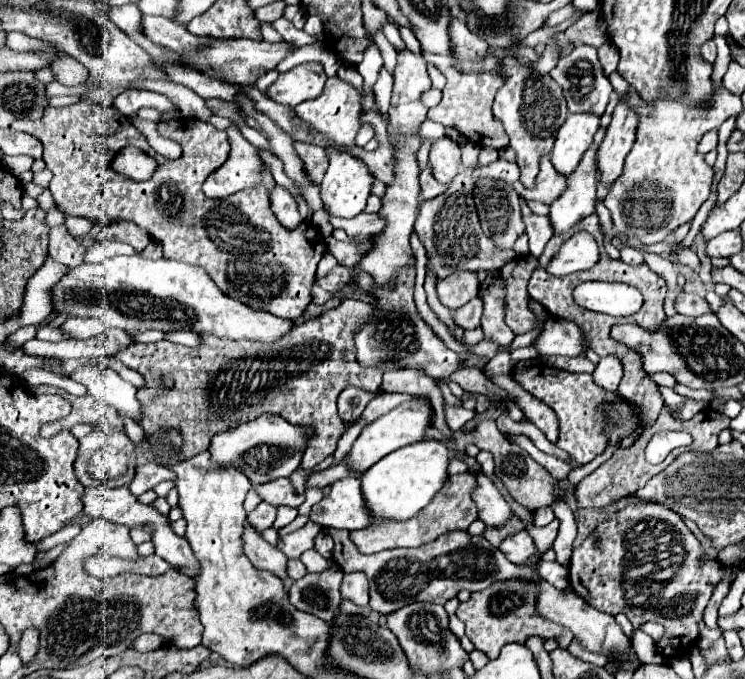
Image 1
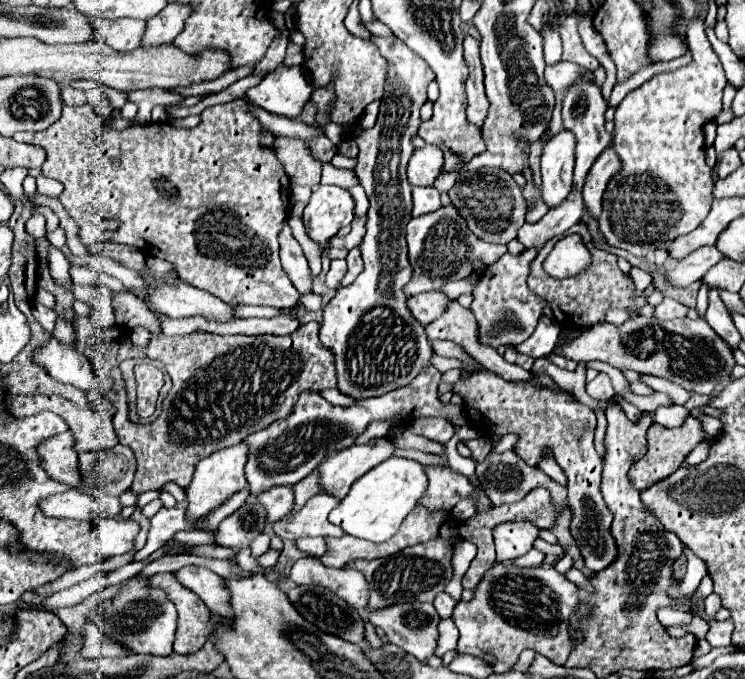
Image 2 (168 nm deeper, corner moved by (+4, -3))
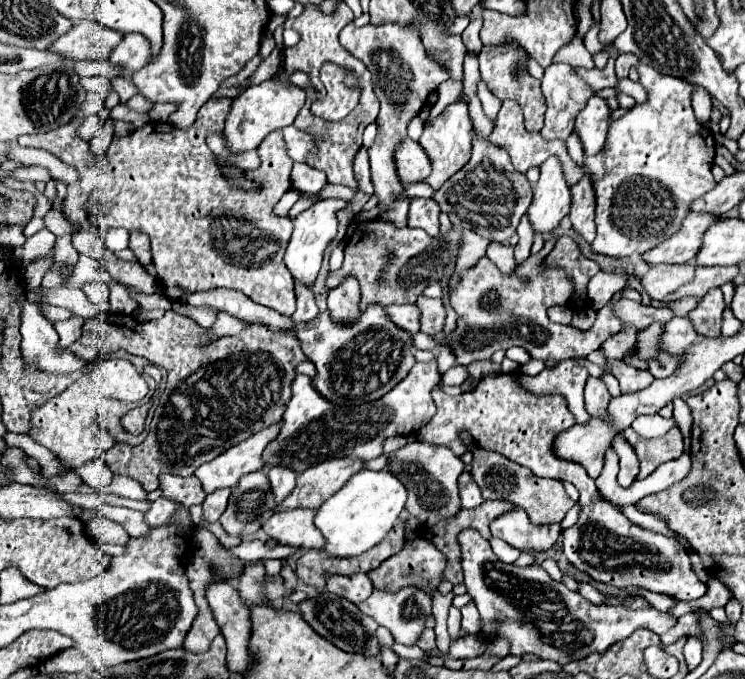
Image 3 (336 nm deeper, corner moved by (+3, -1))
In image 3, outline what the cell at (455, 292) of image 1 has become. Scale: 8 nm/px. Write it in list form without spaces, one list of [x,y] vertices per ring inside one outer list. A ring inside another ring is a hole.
[[[401,304],[401,306],[387,306],[385,308],[387,318],[401,330],[407,330],[411,334],[419,332],[419,310],[415,310],[413,304]]]

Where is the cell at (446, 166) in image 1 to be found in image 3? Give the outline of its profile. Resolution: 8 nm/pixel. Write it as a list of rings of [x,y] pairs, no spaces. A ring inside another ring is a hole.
[[[409,138],[403,140],[395,148],[393,160],[395,160],[395,166],[397,166],[399,180],[405,182],[405,184],[421,182],[431,172],[431,166],[427,162],[427,154],[423,154],[423,148],[419,146],[419,142],[413,142]]]

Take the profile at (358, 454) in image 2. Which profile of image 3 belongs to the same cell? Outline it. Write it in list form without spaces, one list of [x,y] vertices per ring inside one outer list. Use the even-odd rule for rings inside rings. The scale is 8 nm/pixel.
[[[351,458],[327,460],[327,462],[311,466],[309,470],[297,476],[297,486],[279,504],[279,510],[283,512],[295,510],[295,508],[317,510],[339,488],[343,488],[345,482],[359,470],[363,470],[363,462],[361,460],[351,462]]]

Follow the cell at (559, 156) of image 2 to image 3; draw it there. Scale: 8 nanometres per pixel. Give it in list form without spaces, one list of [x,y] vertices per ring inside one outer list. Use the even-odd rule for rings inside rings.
[[[557,158],[541,164],[541,176],[533,190],[533,202],[527,208],[529,224],[539,234],[551,234],[569,214],[571,190],[563,184],[563,172]]]

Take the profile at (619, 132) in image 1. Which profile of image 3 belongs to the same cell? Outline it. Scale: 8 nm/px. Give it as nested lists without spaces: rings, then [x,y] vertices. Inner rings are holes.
[[[585,174],[583,180],[579,180],[571,188],[569,218],[571,218],[573,230],[589,244],[595,240],[595,200],[593,198],[595,194],[591,190],[591,180]]]

